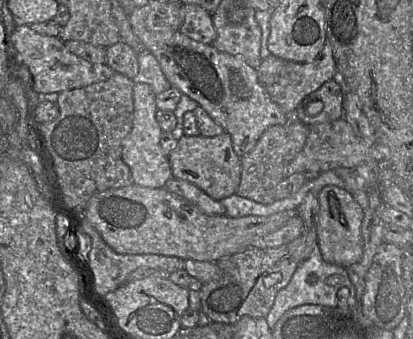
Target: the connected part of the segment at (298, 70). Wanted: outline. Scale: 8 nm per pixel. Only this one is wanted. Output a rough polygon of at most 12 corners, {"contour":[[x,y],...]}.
{"contour":[[326,40],[317,57],[296,63],[269,55],[259,83],[289,116],[337,78]]}

